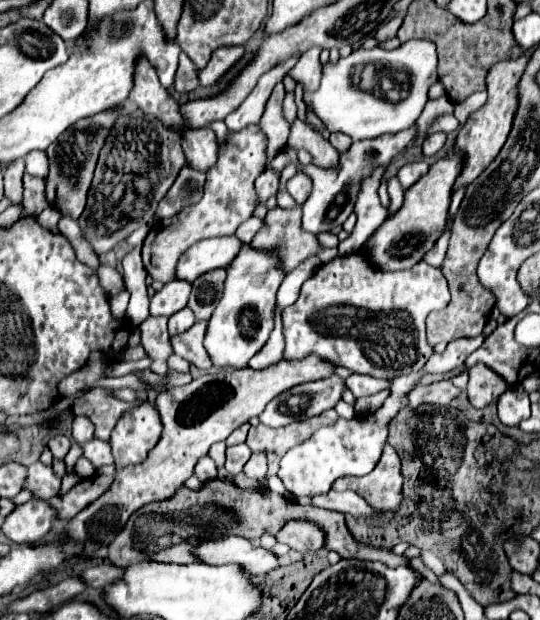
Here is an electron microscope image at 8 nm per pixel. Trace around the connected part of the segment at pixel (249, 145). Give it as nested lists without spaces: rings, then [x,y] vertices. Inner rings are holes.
[[[248,126],[240,132],[230,132],[224,142],[220,142],[218,148],[218,160],[216,164],[206,172],[206,184],[204,184],[204,196],[198,204],[190,204],[182,208],[172,220],[158,220],[142,246],[142,260],[146,272],[162,282],[168,284],[174,280],[174,268],[180,258],[180,254],[190,248],[192,244],[212,238],[212,236],[232,236],[236,228],[248,220],[258,206],[258,196],[254,190],[254,180],[260,176],[260,172],[266,168],[266,134],[260,130],[260,126]]]

